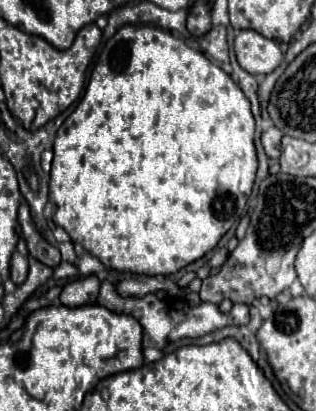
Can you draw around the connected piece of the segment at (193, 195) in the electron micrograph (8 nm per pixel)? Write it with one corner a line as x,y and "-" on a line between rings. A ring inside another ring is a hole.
147,24
123,26
103,46
97,58
97,64
91,72
85,96
81,98
75,112
57,130
55,144
53,144
55,156
53,156
53,168
51,168
51,180
49,180
49,200
51,204
55,204
53,220
71,236
73,242
81,244
107,268
133,272
133,274
145,274
145,276
175,274
187,264
211,252
221,240
221,236
225,236
225,232
243,216
247,198
255,184
255,172
257,172
253,132
255,132
255,118
251,114
251,104
247,96
241,92
239,84
225,70
221,70
215,62
211,62
203,52
191,48
183,38
175,38
169,30
163,30
157,26
147,26

